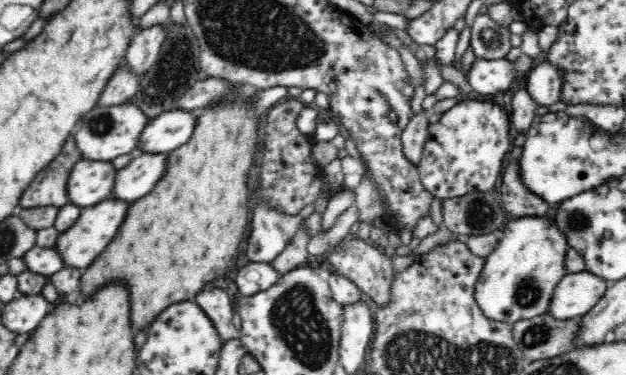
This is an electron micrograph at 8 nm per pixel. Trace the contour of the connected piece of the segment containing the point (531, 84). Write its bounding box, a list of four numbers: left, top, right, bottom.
[526,62,563,107]

